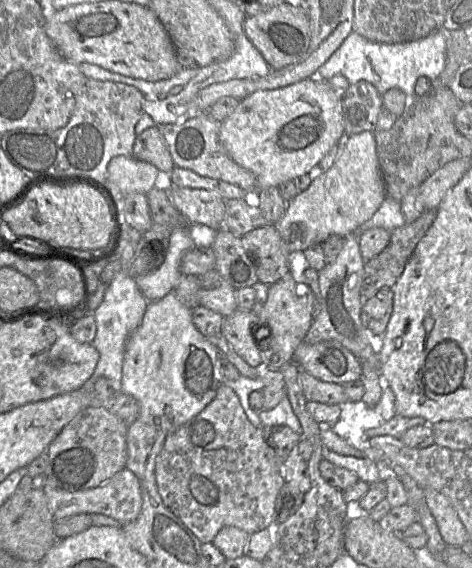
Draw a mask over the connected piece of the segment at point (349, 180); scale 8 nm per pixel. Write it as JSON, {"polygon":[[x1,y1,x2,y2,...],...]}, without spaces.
{"polygon":[[363,131,357,134,348,135,344,137,344,140,342,141,342,149,338,157,334,161,333,165,327,171,317,173,311,180,311,183,306,190,299,192,293,199,287,202,284,215,278,222,274,224,274,226,279,233,288,254,295,252,303,252,305,249,307,249,309,246,313,244,321,244,331,235,345,237,346,235,351,233,358,233,360,231,360,227,373,216,373,214,384,201,385,197,386,191,378,165,374,135,371,131]]}

